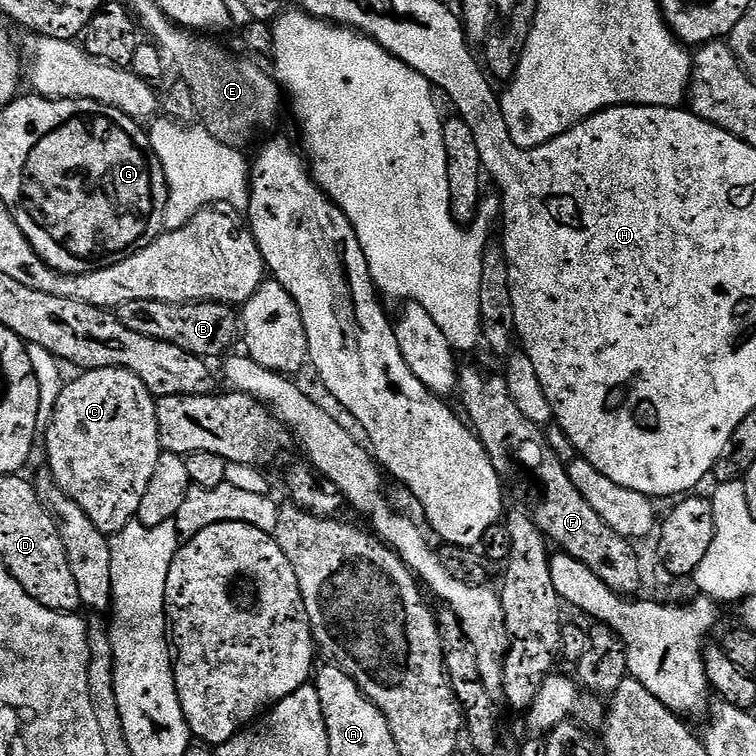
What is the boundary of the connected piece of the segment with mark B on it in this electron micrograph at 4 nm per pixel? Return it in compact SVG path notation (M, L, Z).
M139 300L126 302L115 309L114 315L127 326L129 330L138 330L138 334L146 334L155 340L170 342L170 346L178 346L195 356L205 358L223 357L229 351L232 343L239 341L242 336L242 320L236 316L231 307L219 302L202 304L171 304L157 300Z

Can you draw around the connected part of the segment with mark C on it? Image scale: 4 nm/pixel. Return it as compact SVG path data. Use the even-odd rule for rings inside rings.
M90 368L81 371L77 376L80 376L77 380L69 379L65 383L56 403L54 414L47 421L48 437L45 438L44 444L48 447L48 468L52 471L51 479L68 495L68 499L78 502L78 506L82 506L82 510L86 510L86 518L90 518L90 522L94 522L94 526L98 526L98 530L102 530L105 536L111 538L137 519L142 506L142 494L146 494L146 486L150 486L150 478L154 478L154 470L158 466L158 458L162 449L158 414L156 413L157 397L148 391L147 386L135 374L125 368Z

